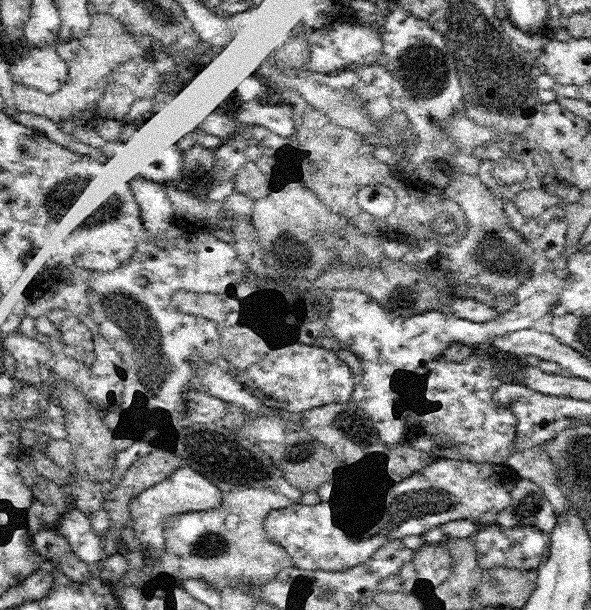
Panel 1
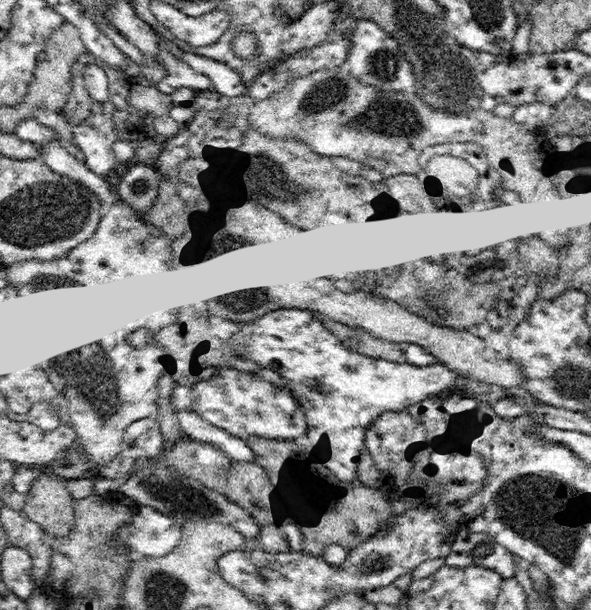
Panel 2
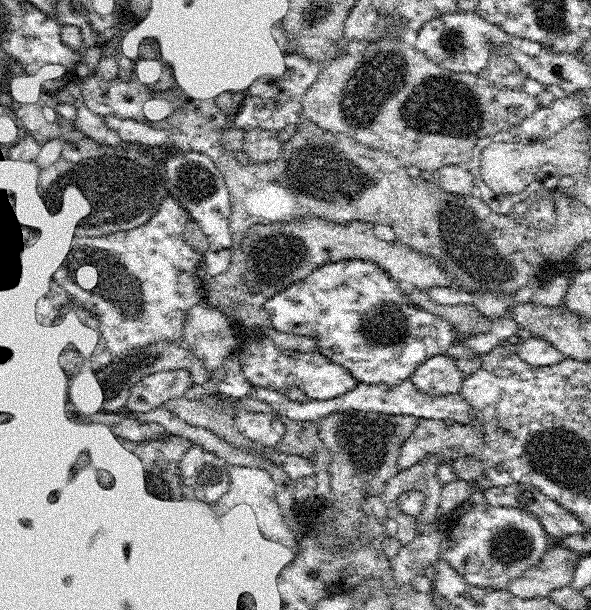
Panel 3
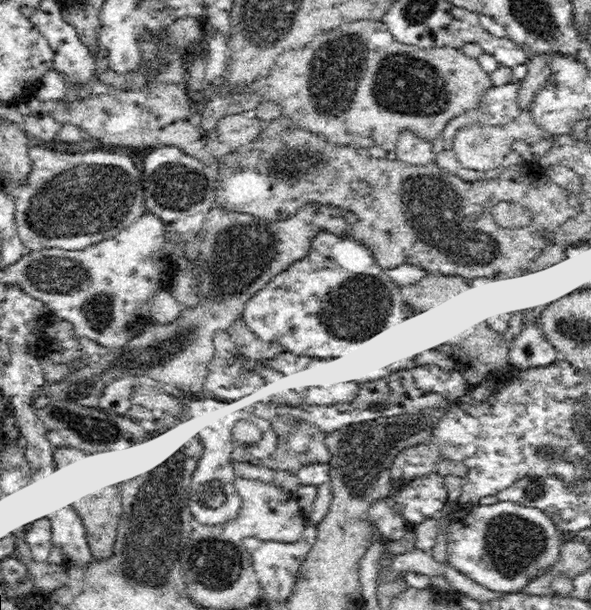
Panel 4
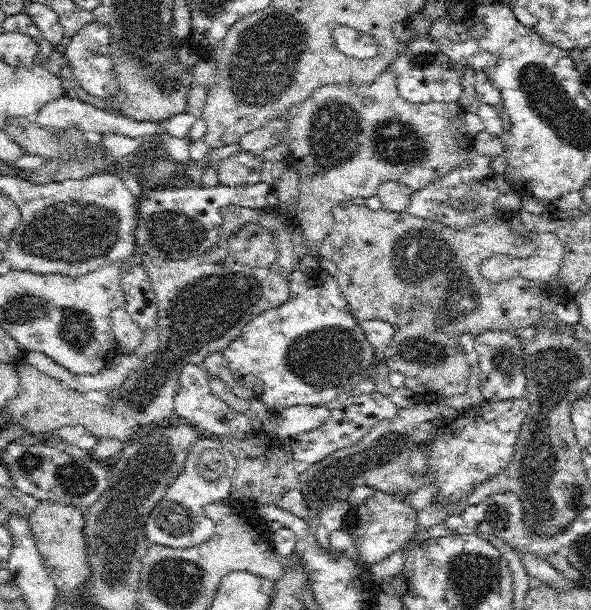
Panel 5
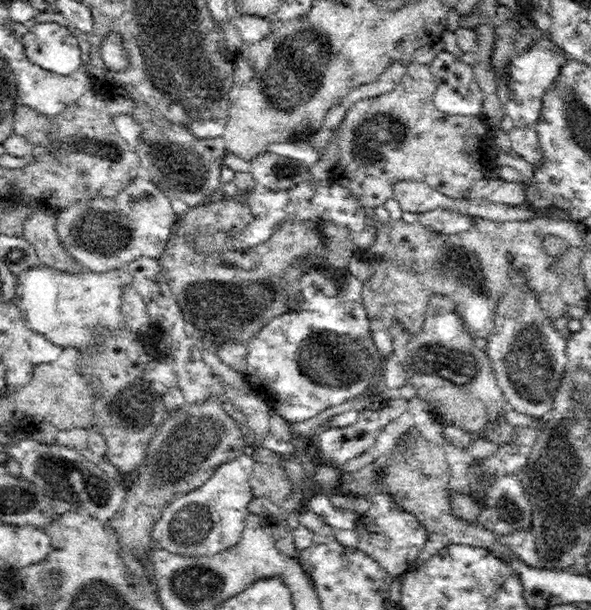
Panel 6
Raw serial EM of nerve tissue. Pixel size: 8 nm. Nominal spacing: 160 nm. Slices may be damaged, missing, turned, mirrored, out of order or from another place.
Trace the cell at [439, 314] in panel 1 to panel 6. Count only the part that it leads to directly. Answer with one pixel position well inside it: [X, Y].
[322, 354]

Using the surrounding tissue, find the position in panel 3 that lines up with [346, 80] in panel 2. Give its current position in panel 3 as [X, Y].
[400, 65]

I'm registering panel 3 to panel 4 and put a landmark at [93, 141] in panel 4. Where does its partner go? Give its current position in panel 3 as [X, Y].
[126, 136]

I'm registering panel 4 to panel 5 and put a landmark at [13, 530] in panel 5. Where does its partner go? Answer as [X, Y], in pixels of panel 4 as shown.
[55, 521]

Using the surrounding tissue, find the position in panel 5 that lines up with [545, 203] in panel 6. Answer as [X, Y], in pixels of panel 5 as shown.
[521, 193]

